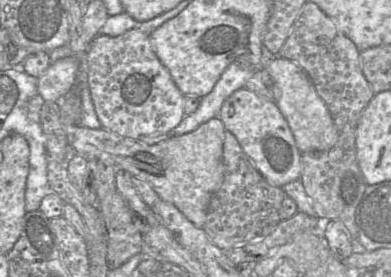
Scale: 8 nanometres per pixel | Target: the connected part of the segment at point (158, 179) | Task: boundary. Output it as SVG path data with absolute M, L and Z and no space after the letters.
M214 117L192 132L147 145L139 139L123 137L104 128L79 126L73 133L68 133L68 144L73 153L86 160L103 160L148 182L160 199L173 204L197 228L203 228L211 198L224 179L225 131L222 120Z

